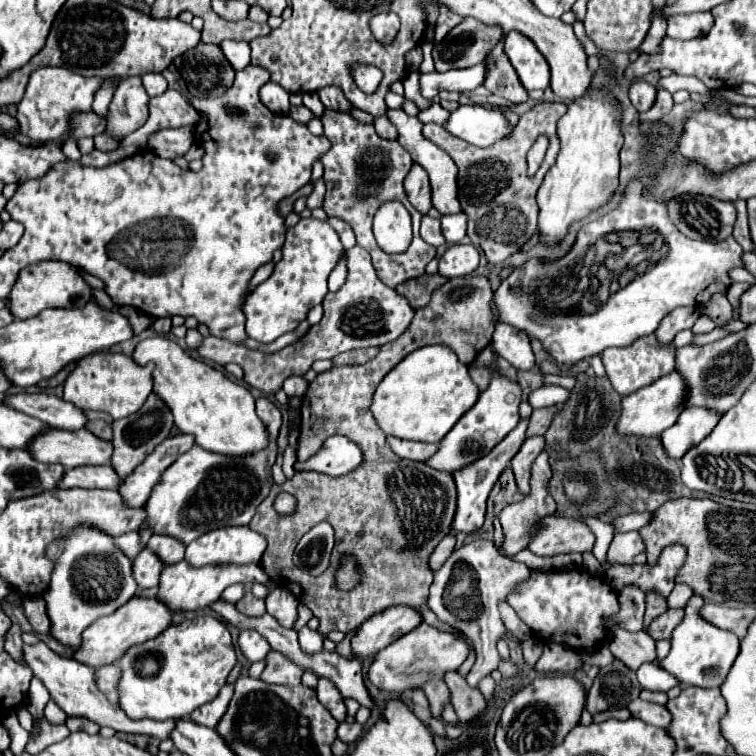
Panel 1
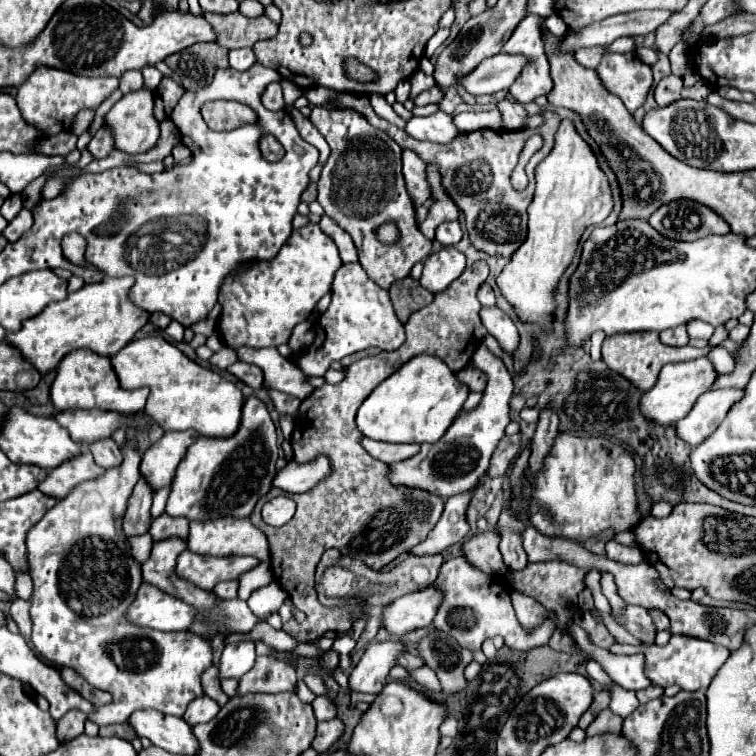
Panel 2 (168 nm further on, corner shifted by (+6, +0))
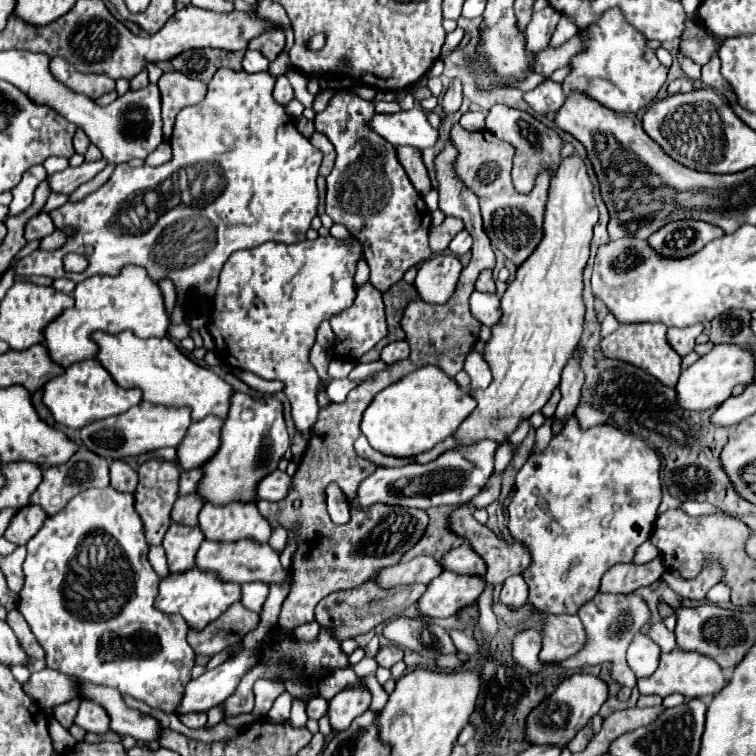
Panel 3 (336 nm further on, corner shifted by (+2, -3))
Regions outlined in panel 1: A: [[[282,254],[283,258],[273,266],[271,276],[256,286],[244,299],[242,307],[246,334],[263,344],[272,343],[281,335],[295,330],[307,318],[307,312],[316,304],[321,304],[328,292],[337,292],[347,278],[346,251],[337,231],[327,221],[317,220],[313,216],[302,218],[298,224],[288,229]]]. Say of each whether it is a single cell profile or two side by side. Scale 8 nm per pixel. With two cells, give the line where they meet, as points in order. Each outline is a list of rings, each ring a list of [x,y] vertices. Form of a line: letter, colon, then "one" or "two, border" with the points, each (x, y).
A: two, border (344, 257), (328, 275), (328, 291)

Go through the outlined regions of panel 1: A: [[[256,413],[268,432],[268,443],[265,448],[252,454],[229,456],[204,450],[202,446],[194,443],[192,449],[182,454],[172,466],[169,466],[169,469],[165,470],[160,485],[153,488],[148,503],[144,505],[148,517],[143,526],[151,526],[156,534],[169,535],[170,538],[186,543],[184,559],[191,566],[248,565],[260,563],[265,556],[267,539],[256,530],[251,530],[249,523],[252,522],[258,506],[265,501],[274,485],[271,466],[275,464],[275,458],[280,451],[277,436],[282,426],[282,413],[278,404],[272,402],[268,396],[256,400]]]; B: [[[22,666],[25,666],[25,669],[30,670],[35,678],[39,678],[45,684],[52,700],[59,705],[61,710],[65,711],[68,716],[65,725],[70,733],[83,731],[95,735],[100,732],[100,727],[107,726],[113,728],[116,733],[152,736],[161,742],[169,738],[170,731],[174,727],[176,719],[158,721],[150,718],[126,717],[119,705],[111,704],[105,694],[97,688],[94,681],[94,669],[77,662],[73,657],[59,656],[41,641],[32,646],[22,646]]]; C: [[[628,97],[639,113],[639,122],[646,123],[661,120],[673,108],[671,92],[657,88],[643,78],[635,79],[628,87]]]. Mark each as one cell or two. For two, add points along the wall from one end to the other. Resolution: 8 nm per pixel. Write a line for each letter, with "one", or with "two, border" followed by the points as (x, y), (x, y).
A: two, border (248, 525), (216, 527), (201, 534), (186, 545)
B: two, border (68, 717), (86, 717), (94, 721), (99, 727)
C: two, border (658, 88), (650, 108), (639, 113)

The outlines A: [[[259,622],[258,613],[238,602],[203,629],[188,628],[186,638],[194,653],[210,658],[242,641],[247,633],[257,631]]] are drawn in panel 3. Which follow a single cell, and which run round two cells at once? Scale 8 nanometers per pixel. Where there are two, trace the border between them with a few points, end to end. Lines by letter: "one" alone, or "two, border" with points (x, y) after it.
A: one

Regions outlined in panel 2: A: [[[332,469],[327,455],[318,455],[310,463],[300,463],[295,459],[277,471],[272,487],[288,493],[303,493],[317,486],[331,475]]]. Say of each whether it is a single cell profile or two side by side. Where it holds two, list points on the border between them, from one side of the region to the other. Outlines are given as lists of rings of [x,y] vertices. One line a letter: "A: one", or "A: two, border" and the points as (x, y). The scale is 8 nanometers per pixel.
A: one

